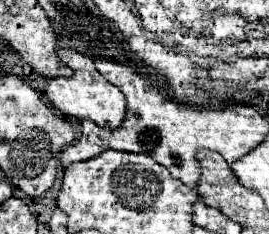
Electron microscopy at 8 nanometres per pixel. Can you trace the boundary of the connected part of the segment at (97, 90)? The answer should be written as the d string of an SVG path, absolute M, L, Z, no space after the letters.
M59 49L57 51L61 61L65 61L65 65L69 65L75 75L73 77L55 77L55 79L49 79L47 81L47 87L45 87L45 95L47 99L59 107L59 111L63 115L73 115L77 119L91 119L95 121L99 127L107 127L107 129L117 129L123 119L125 119L125 111L127 111L127 101L123 97L123 93L111 85L97 69L95 69L95 63L93 59L77 53L77 51L71 51L71 49Z

